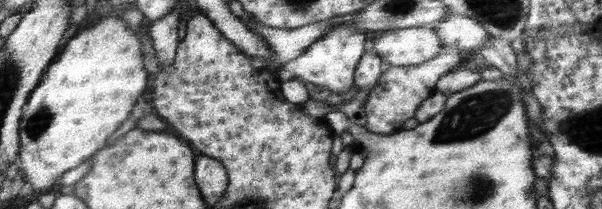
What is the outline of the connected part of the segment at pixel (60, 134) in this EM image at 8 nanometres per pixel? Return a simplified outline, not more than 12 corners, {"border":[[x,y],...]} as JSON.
{"border":[[84,28],[27,103],[20,172],[45,192],[149,84],[141,31]]}

